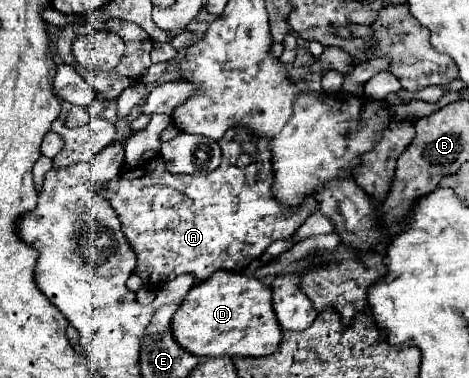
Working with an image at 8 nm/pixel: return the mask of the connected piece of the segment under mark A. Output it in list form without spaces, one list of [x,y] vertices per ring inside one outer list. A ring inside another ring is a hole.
[[[236,126],[230,128],[224,140],[218,144],[222,148],[222,164],[218,166],[218,170],[212,170],[206,176],[180,174],[178,178],[176,174],[170,174],[166,168],[162,168],[164,162],[160,156],[154,156],[152,160],[140,162],[136,168],[126,170],[124,174],[116,176],[106,186],[102,186],[102,196],[110,202],[110,206],[118,214],[122,222],[122,232],[126,234],[128,242],[134,246],[134,252],[138,256],[138,266],[134,274],[138,274],[146,286],[164,284],[166,280],[172,280],[184,272],[192,274],[198,280],[204,280],[210,278],[216,270],[240,270],[244,268],[242,264],[246,260],[262,256],[272,242],[294,236],[296,230],[304,224],[304,220],[318,210],[320,204],[314,198],[308,198],[298,206],[284,206],[274,198],[272,194],[274,170],[268,138],[254,136],[248,128]],[[242,152],[248,152],[252,156],[252,164],[246,168],[236,166],[236,158]],[[180,206],[188,206],[192,212],[190,210],[186,212]]]

